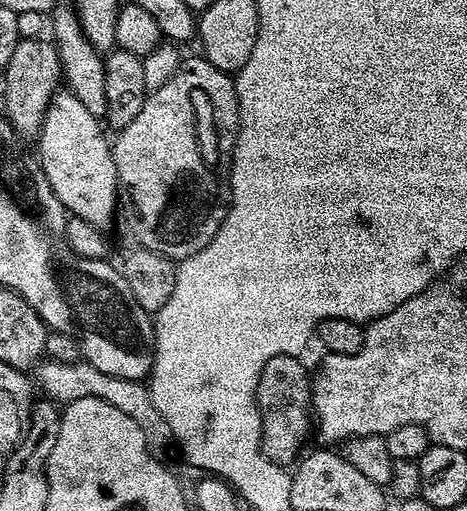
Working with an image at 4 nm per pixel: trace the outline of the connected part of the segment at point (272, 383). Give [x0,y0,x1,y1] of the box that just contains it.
[254,355,312,467]

